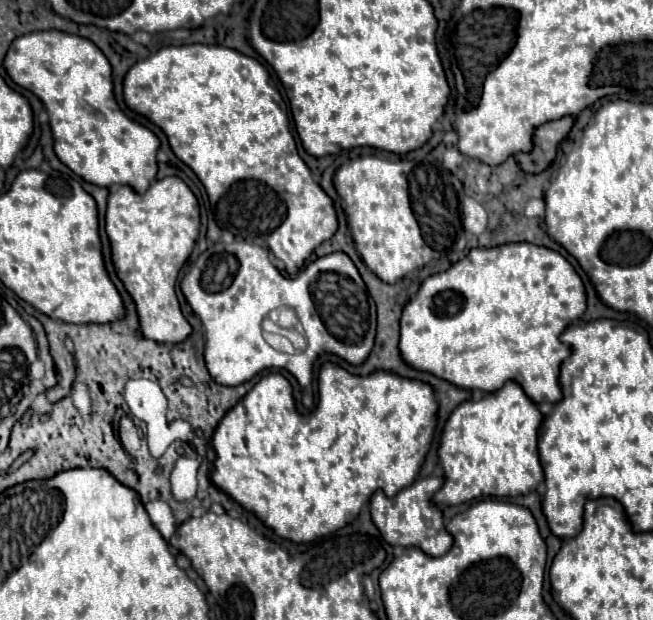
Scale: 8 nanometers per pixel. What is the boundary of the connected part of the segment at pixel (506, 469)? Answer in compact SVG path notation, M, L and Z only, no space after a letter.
M512 381L480 401L458 405L442 427L438 461L444 471L444 485L432 503L460 505L480 497L516 497L534 491L544 481L536 447L540 421L542 415L536 405Z

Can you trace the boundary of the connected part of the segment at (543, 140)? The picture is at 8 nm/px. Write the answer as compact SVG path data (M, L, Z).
M570 115L544 123L534 131L534 149L530 153L516 153L514 159L526 173L540 173L544 171L552 159L556 157L556 145L568 135L574 119Z

